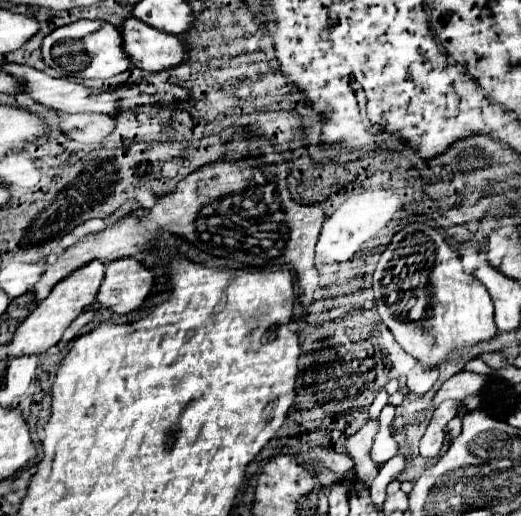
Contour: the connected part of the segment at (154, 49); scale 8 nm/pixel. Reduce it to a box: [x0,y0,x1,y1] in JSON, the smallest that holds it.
[121,17,185,71]

